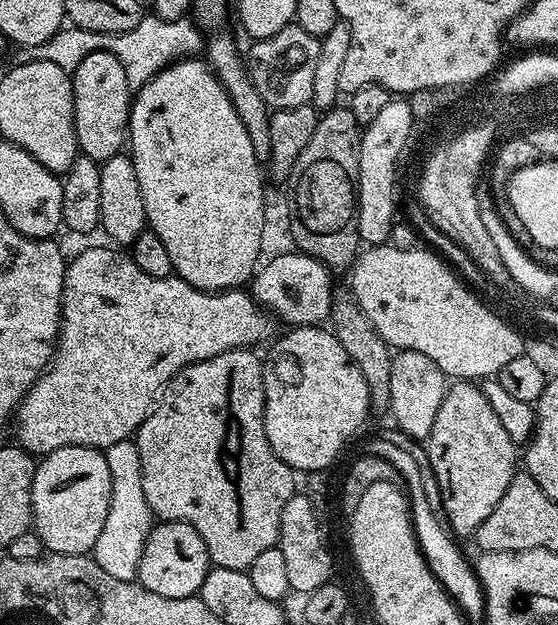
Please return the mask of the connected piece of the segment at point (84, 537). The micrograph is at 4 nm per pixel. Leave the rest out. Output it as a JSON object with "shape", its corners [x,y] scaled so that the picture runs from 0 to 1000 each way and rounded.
{"shape":[[[125,714],[102,717],[95,723],[75,728],[68,734],[63,760],[59,762],[59,846],[73,858],[79,882],[93,886],[163,886],[174,870],[174,858],[181,858],[181,845],[188,845],[188,826],[195,826],[195,800],[199,798],[199,763],[192,728],[183,720],[170,720],[165,714]]]}

